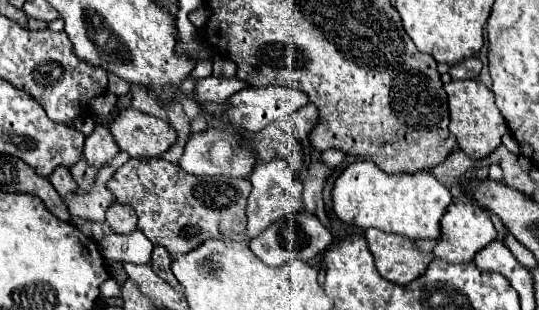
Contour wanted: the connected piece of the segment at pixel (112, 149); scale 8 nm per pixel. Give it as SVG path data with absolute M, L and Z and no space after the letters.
M95 124L95 130L85 138L83 156L89 164L101 168L103 164L111 162L111 158L119 152L119 146L113 140L107 124Z

